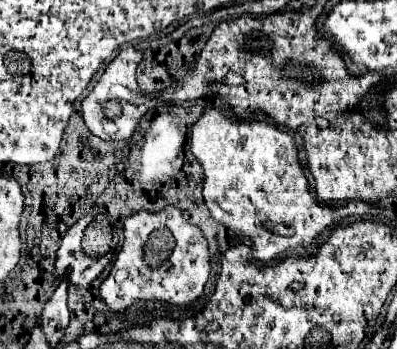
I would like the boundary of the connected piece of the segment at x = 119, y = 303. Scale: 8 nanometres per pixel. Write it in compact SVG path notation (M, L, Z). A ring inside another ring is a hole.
M169 205L159 213L137 211L131 217L125 217L123 219L123 235L125 235L125 241L115 259L115 265L113 265L109 277L99 287L101 301L111 311L123 311L123 309L135 305L137 301L163 301L163 303L171 303L171 305L189 305L203 293L203 285L207 283L209 269L211 269L207 241L195 225L191 225L183 219L183 215L177 207ZM119 269L127 271L127 279L121 279L121 281L115 279L115 273Z

